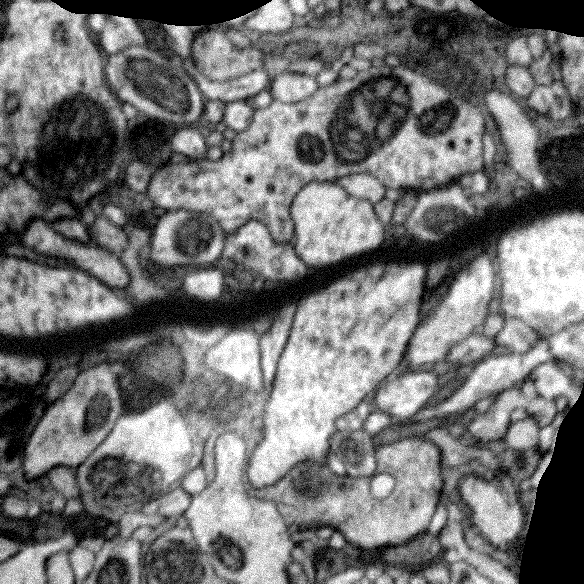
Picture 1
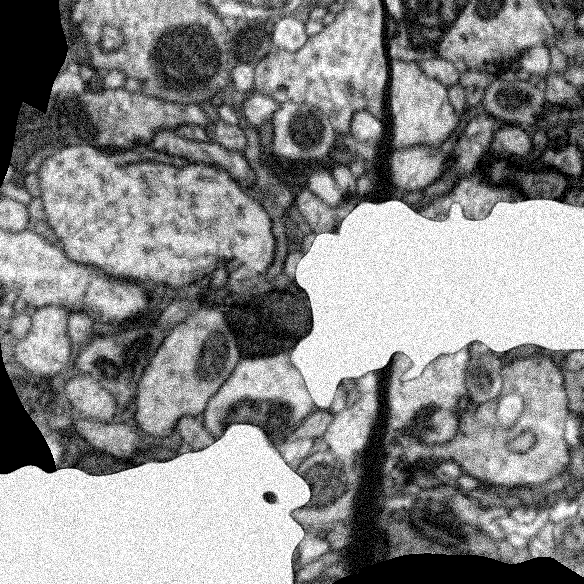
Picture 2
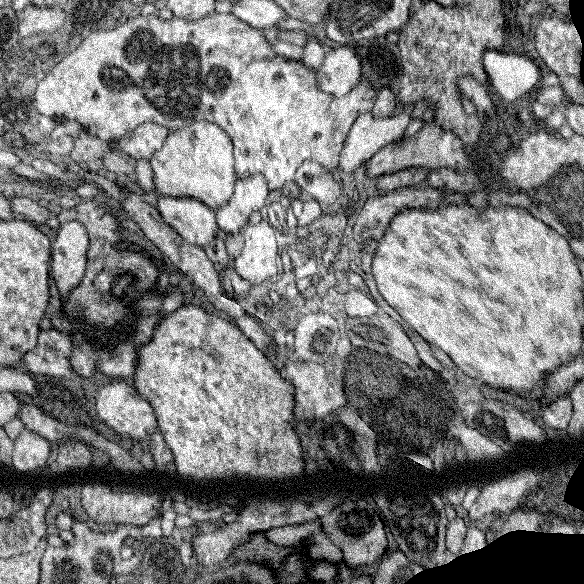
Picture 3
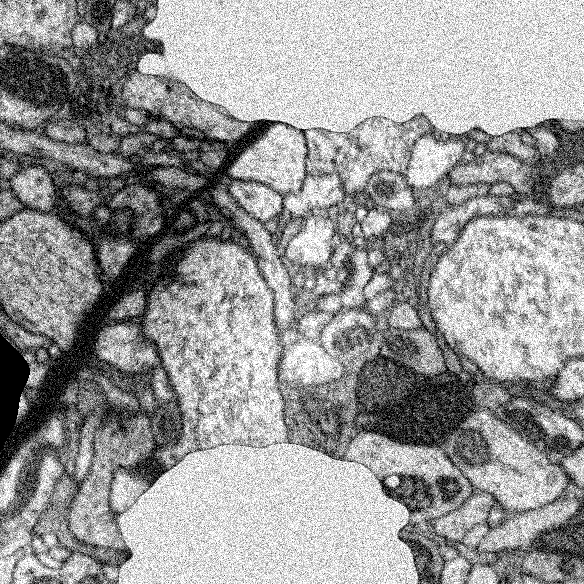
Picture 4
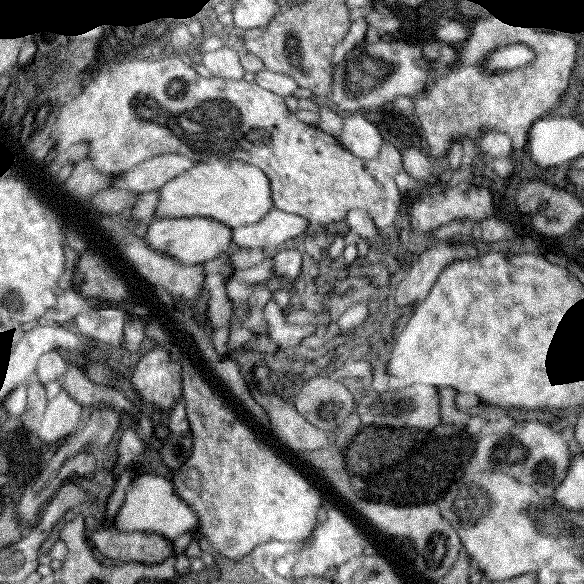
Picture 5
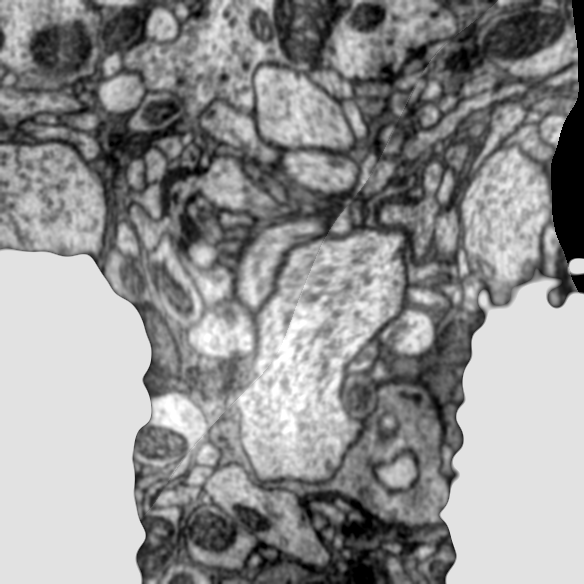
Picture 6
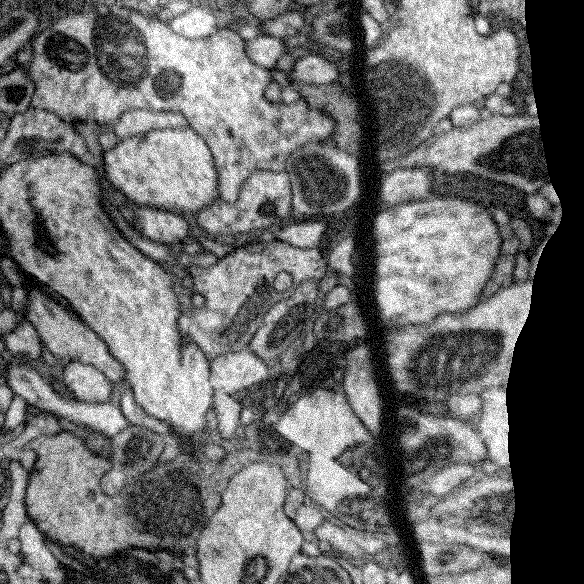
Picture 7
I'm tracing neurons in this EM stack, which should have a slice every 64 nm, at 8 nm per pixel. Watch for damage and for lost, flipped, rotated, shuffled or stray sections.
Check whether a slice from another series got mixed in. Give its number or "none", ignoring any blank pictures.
none

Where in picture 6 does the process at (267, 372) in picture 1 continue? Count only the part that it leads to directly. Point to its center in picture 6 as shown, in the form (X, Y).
(254, 277)

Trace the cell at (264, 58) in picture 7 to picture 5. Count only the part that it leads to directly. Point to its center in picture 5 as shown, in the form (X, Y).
(279, 84)

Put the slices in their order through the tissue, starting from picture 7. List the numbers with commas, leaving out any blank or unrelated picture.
7, 1, 2, 6, 4, 3, 5

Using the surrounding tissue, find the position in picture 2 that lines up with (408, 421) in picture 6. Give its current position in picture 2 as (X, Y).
(529, 396)

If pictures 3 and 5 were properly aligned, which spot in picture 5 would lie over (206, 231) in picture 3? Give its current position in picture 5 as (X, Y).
(216, 247)

